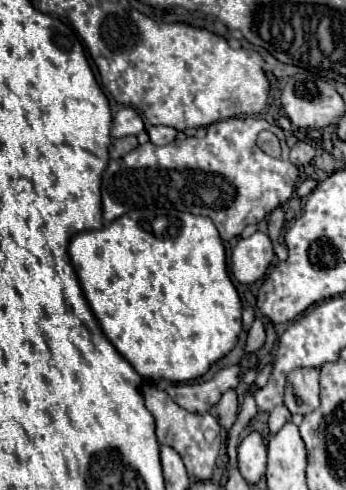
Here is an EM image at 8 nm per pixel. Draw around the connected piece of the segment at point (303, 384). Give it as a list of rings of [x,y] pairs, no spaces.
[[[295,370],[287,378],[285,406],[291,414],[309,414],[319,408],[319,370]]]

